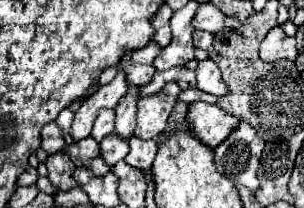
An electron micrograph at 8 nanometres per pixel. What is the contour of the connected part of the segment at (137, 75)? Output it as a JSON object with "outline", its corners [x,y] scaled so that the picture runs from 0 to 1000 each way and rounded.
{"outline":[[[497,192],[477,231],[444,240],[444,250],[418,250],[391,317],[411,337],[418,356],[418,394],[438,413],[477,413],[497,394],[503,356],[510,356],[510,317],[503,288],[510,269],[523,269],[530,221],[510,221],[510,202]]]}

